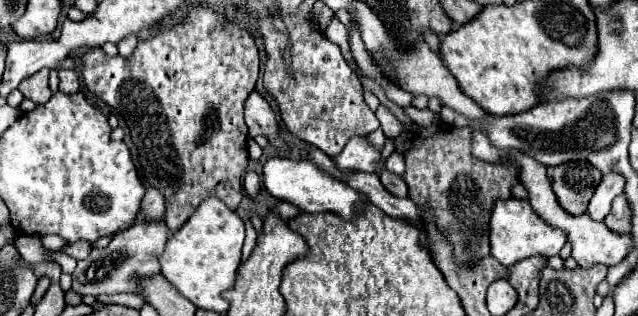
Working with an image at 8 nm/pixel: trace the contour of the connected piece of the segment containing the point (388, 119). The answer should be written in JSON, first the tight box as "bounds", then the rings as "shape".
{"bounds":[375,106,403,138],"shape":[[[379,106],[375,114],[377,114],[377,118],[381,122],[381,130],[385,132],[387,138],[397,138],[403,132],[403,124],[399,124],[399,120],[395,120],[395,116],[385,106]]]}

